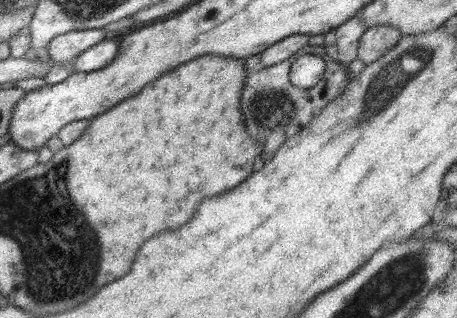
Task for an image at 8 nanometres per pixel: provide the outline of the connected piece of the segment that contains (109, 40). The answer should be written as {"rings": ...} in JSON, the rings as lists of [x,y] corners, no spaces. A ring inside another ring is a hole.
{"rings":[[[108,36],[85,49],[71,61],[72,72],[90,72],[103,69],[113,60],[118,44],[118,40]]]}

